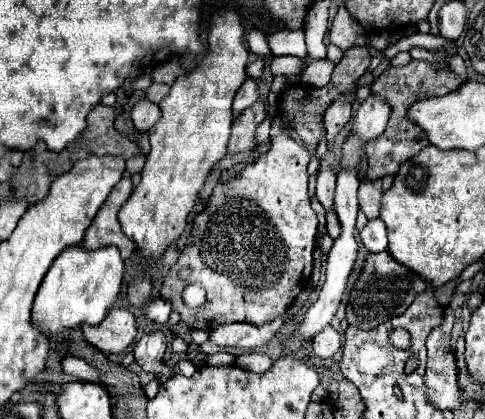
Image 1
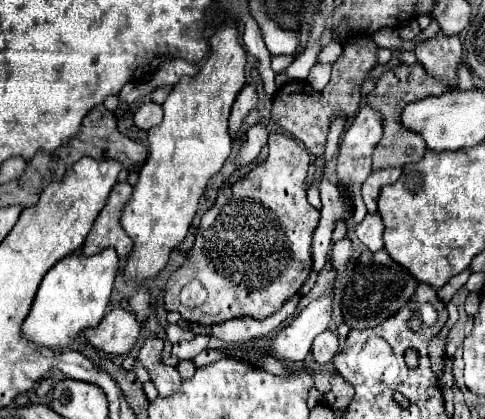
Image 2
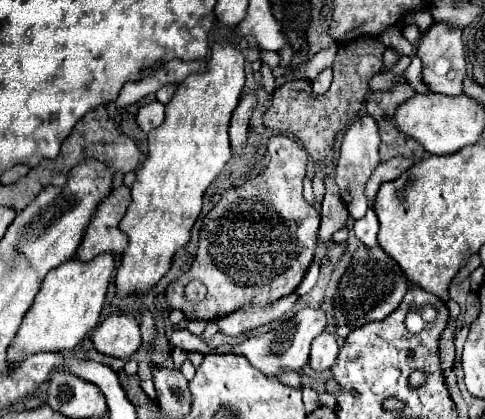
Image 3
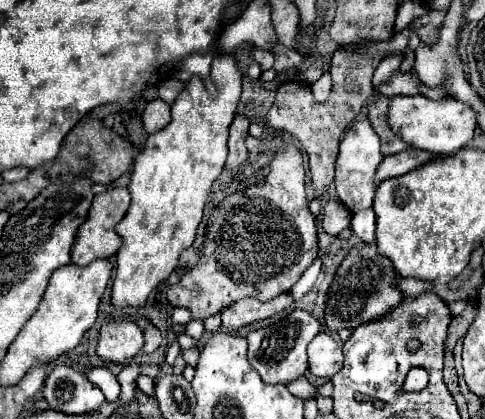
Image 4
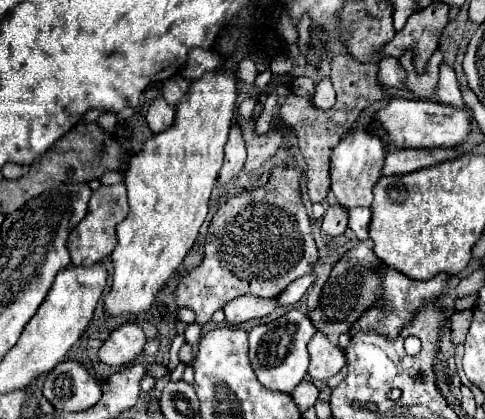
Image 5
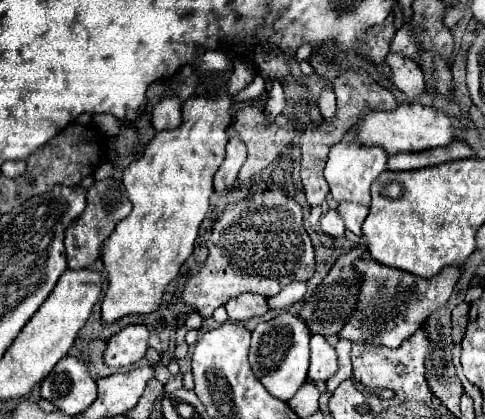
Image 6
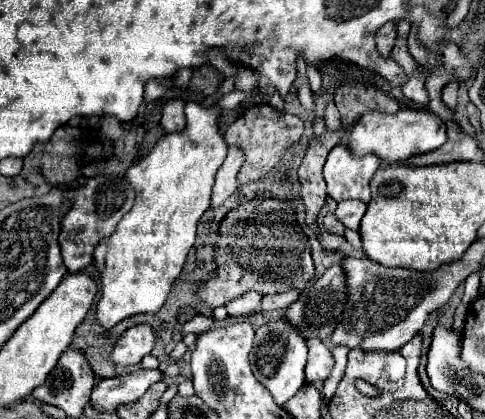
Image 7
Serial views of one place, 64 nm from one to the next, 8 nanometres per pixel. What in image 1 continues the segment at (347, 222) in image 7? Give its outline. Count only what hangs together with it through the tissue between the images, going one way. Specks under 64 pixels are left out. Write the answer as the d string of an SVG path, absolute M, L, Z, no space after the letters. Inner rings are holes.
M380 218L368 220L366 226L360 230L360 240L368 248L368 252L382 252L388 248L386 240L386 226Z

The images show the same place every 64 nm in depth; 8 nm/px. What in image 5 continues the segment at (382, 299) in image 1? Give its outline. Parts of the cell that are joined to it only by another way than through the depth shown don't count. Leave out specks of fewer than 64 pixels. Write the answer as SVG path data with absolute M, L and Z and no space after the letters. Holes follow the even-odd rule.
M362 240L356 246L352 246L334 266L330 278L326 280L318 306L308 312L308 318L316 326L316 330L324 334L344 334L350 330L350 326L362 316L366 308L372 306L372 302L380 300L380 278L376 270L382 266L382 262L372 252L372 242Z

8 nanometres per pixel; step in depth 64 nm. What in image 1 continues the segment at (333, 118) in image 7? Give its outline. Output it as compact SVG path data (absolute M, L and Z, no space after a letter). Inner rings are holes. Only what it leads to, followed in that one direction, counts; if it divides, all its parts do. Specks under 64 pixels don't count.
M316 60L304 68L302 82L308 86L314 86L314 88L324 88L330 82L332 68L334 68L334 64L330 60Z

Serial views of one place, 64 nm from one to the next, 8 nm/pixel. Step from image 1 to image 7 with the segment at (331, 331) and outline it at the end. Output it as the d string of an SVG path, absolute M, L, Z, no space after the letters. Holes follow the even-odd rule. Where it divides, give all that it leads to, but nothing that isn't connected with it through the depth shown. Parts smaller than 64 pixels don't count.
M316 338L308 340L308 362L306 362L306 382L316 382L316 380L326 380L332 372L334 358L332 352Z

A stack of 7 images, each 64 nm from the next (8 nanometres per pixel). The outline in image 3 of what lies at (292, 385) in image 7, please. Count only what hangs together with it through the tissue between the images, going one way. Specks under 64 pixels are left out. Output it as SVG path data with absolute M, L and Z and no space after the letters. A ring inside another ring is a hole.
M318 304L308 306L308 308L298 310L294 314L294 318L280 322L274 330L268 330L268 332L260 334L260 336L250 336L246 342L236 346L236 350L240 354L244 354L248 358L248 362L266 376L278 376L278 374L282 374L286 370L300 372L304 368L304 364L308 362L308 352L310 352L312 340L320 332L324 332L324 326L326 326L326 316L324 316L322 308Z

